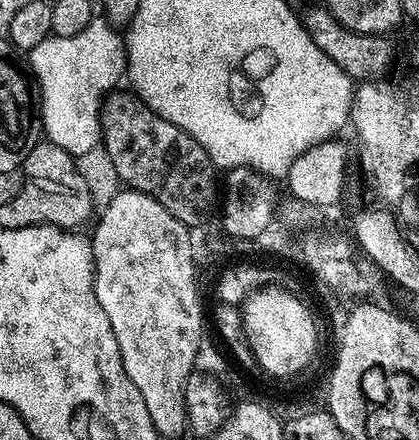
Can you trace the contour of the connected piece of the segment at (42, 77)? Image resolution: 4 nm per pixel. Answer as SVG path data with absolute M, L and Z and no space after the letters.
M94 18L75 38L48 36L39 46L27 53L28 67L35 77L39 89L39 107L41 109L41 126L44 135L55 146L63 146L75 158L82 158L93 147L98 147L101 139L101 102L103 97L118 87L117 84L127 72L127 53L125 41L120 31L114 30L103 18Z

